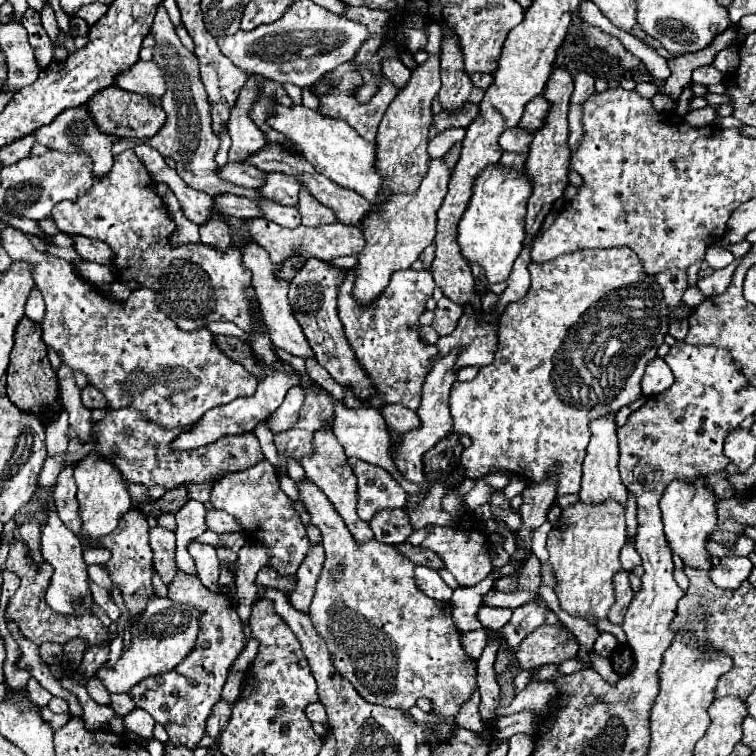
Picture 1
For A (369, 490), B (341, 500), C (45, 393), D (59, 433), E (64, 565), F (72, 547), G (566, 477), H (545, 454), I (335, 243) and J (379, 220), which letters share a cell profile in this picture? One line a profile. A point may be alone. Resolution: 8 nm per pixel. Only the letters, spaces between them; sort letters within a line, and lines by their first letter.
A
B
C
D
E F
G H
I
J

